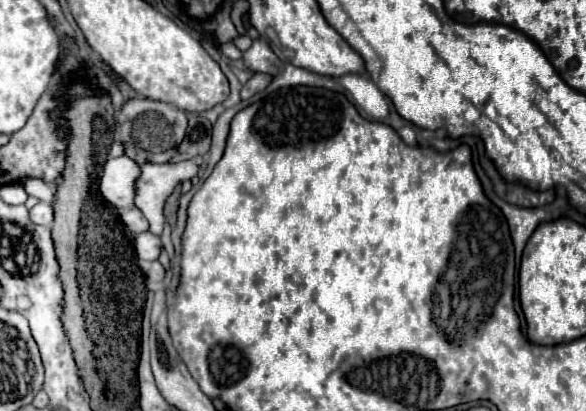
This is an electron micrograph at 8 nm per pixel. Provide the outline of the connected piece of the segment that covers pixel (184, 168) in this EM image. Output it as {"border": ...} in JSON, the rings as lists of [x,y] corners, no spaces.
{"border":[[[194,161],[142,165],[142,177],[138,179],[136,207],[150,221],[150,231],[154,235],[162,235],[166,199],[180,183],[192,179],[196,173],[198,173],[198,165]]]}

